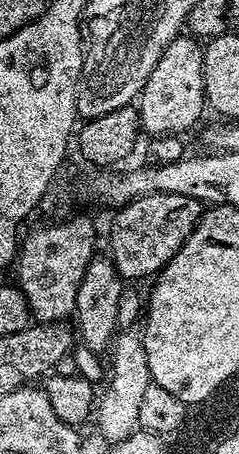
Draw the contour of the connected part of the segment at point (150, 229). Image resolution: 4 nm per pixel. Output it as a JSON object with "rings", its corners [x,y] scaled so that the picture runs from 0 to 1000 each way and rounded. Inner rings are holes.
{"rings":[[[628,425],[531,445],[494,463],[464,496],[456,564],[502,612],[615,610],[661,604],[791,526],[858,467],[854,445],[791,430]]]}

